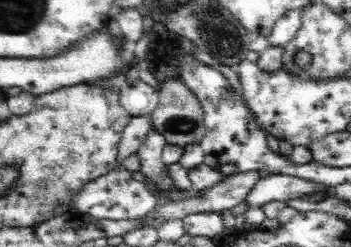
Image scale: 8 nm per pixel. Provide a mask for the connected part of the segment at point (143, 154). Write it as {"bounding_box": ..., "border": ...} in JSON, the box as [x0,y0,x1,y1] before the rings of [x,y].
{"bounding_box":[138,128,174,193],"border":[[[152,128],[148,131],[144,142],[138,149],[138,157],[142,161],[142,170],[149,180],[164,189],[166,193],[174,186],[167,177],[165,164],[161,161],[161,152],[166,146],[166,138],[158,130]]]}

